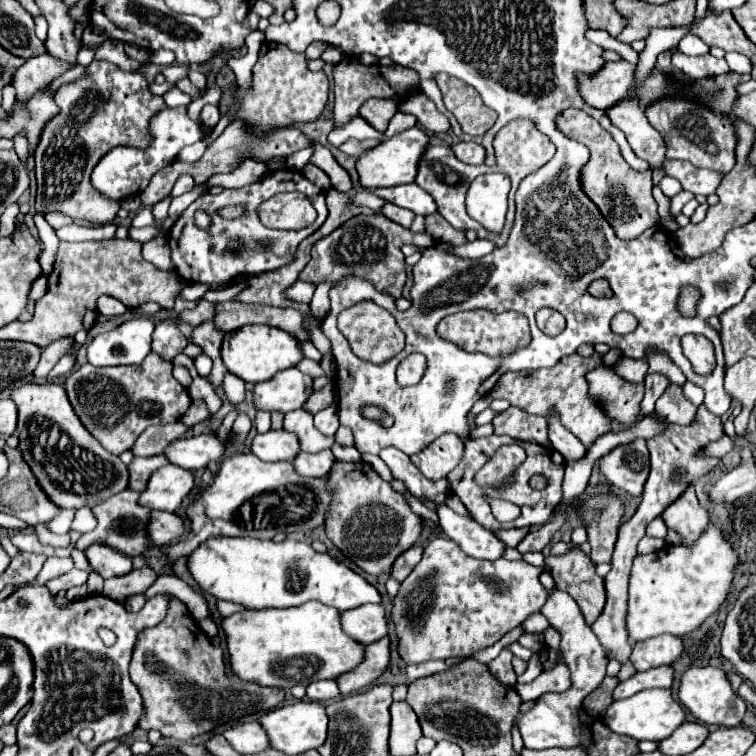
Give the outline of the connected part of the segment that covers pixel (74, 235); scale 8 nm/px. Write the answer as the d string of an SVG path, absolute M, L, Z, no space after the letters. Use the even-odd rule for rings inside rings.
M107 223L107 225L67 225L57 229L57 235L61 241L105 241L105 239L113 239L117 231L115 223Z

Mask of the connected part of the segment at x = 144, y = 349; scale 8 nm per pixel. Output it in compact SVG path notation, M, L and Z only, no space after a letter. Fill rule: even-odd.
M133 317L123 321L111 331L103 331L99 335L93 335L91 341L87 341L87 361L95 367L109 367L109 365L141 365L141 361L151 351L151 335L153 335L155 323L151 317Z

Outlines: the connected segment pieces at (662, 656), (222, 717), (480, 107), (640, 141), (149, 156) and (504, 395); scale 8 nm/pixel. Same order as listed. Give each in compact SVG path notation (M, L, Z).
M675 635L651 637L637 641L631 653L631 663L637 671L647 671L659 665L671 665L683 653L683 639Z
M173 599L169 605L169 613L163 621L163 625L145 629L139 633L139 641L133 647L131 657L131 681L137 685L143 701L145 701L145 717L141 719L139 727L145 731L159 731L163 737L171 737L177 741L187 741L191 737L205 735L213 731L219 725L225 725L229 721L241 719L251 713L261 713L275 709L285 701L285 691L279 687L263 687L251 681L243 681L237 675L227 673L227 661L221 647L211 645L207 641L209 637L197 627L195 619L187 611L187 607Z
M445 73L437 75L437 85L443 93L445 107L455 115L463 133L477 137L495 125L497 113L481 101L481 95L471 85Z
M617 105L617 109L609 109L607 113L609 119L613 119L615 127L619 127L635 151L637 157L645 159L651 163L651 169L663 169L663 159L665 159L665 141L661 133L649 125L645 113L637 109L637 105Z
M205 105L201 111L201 121L193 121L187 115L187 107L177 107L177 109L165 109L161 111L157 117L153 117L151 121L151 133L155 137L153 145L147 151L139 151L139 149L129 149L129 147L115 147L111 151L105 153L105 157L101 157L101 161L97 163L97 167L93 169L91 181L95 185L97 191L105 193L105 197L113 197L113 199L123 199L129 193L139 193L143 191L151 177L171 165L175 161L175 157L179 155L179 151L185 145L191 145L195 141L201 139L201 127L215 127L219 121L219 109L217 105Z
M574 353L563 357L555 367L551 369L537 369L533 373L505 373L501 375L501 383L491 391L493 399L507 399L511 405L525 409L531 415L547 415L549 407L555 407L559 411L559 419L565 429L569 429L585 447L591 447L597 437L605 435L611 431L611 421L609 417L603 415L601 407L597 401L593 401L587 395L587 381L585 373L589 369L595 369L601 365L601 355L591 355L591 357L581 357Z

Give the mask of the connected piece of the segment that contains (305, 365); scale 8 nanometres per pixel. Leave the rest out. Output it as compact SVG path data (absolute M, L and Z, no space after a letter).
M303 359L303 361L297 365L297 369L301 369L301 373L311 375L311 377L323 377L323 375L325 375L323 369L321 369L321 365L315 363L315 361L309 361L309 359Z

